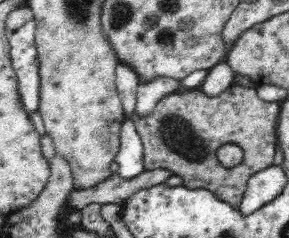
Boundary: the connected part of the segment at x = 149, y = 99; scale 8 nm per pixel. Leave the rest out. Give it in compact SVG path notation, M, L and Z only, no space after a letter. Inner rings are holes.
M160 77L160 79L152 79L152 81L142 81L142 85L138 87L138 99L136 99L136 109L134 113L138 117L148 117L152 115L152 111L156 109L156 105L176 93L180 89L182 81L178 79L168 79L168 77Z

